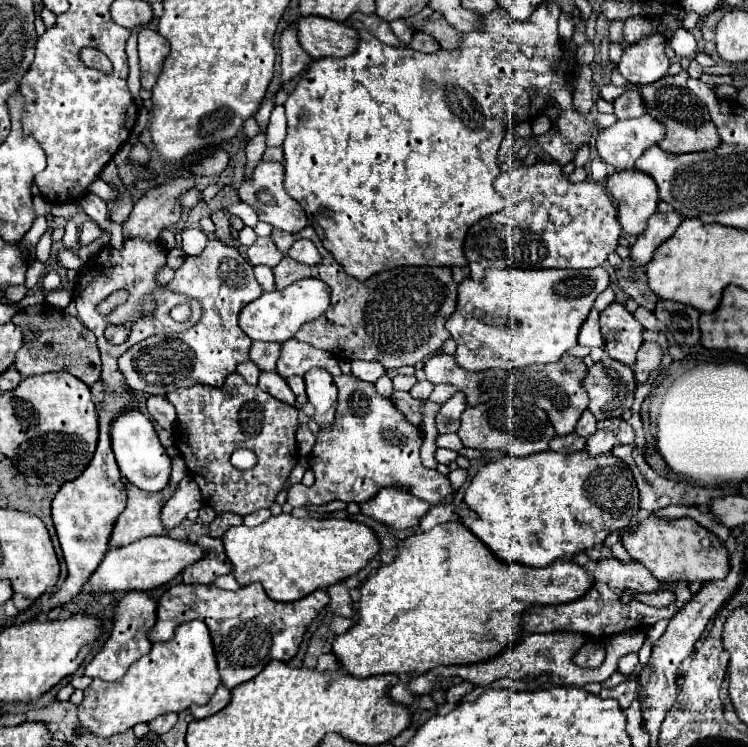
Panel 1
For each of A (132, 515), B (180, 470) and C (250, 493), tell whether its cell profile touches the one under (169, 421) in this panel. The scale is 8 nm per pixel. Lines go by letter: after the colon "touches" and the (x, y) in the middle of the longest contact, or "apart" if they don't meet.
A: apart
B: apart
C: touches (175, 411)

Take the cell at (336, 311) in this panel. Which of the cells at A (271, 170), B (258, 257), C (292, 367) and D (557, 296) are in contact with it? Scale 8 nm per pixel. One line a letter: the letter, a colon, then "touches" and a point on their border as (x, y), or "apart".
A: touches (290, 232)
B: touches (279, 250)
C: touches (317, 347)
D: touches (451, 313)

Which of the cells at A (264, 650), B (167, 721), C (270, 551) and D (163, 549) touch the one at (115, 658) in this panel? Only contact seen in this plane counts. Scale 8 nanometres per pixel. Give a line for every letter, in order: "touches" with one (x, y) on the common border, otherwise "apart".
A: touches (154, 623)
B: apart
C: apart
D: touches (135, 590)

